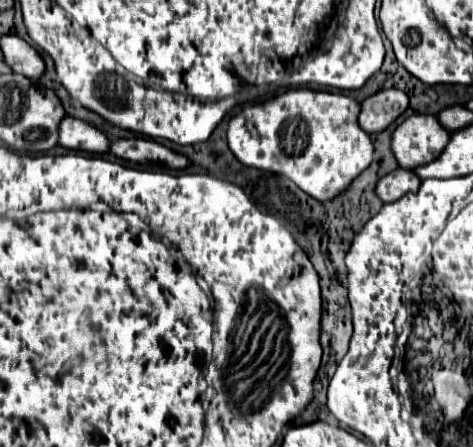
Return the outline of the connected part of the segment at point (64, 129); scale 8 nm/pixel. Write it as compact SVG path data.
M66 116L60 124L60 146L70 150L106 154L110 150L110 140L96 126Z

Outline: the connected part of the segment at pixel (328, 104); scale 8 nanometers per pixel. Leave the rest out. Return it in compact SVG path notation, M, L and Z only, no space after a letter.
M288 90L238 112L228 122L228 148L244 166L284 174L308 196L326 202L346 192L374 158L374 146L358 126L358 114L360 104L344 94Z

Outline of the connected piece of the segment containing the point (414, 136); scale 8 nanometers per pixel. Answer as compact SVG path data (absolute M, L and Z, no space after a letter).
M410 116L392 134L394 156L402 168L410 168L410 170L438 158L448 142L450 142L450 134L440 126L436 116Z

